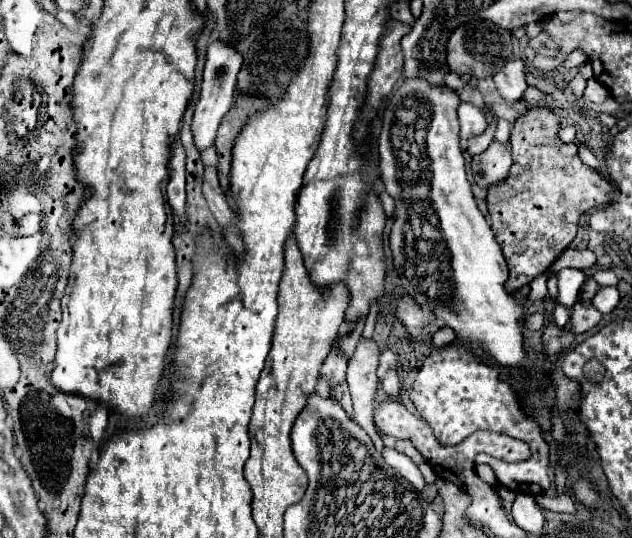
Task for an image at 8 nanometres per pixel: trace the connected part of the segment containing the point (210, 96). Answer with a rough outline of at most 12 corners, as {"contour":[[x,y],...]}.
{"contour":[[222,40],[208,46],[192,134],[198,150],[214,144],[234,106],[242,54]]}

